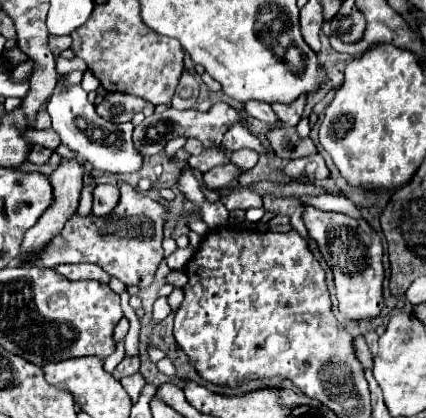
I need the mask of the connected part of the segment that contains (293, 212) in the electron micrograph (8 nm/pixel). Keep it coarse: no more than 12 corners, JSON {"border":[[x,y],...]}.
{"border":[[266,195],[264,209],[288,215],[292,229],[308,241],[300,219],[302,201],[294,197],[276,199]]}

